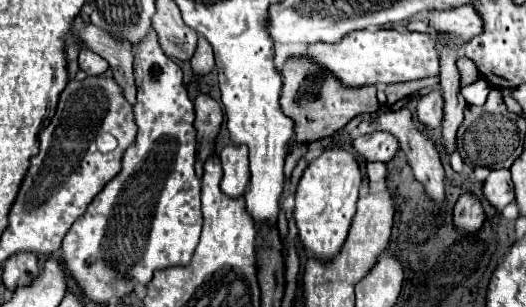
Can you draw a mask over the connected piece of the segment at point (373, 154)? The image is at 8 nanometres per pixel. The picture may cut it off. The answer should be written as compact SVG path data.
M369 133L369 135L359 135L357 139L353 139L353 149L367 161L389 161L397 149L399 143L395 141L395 137L391 133Z

